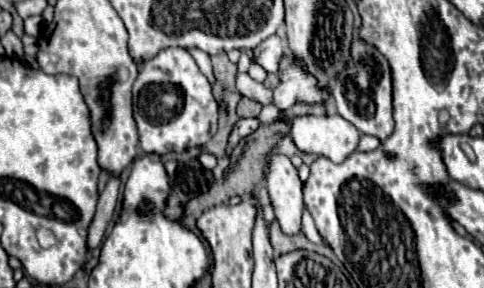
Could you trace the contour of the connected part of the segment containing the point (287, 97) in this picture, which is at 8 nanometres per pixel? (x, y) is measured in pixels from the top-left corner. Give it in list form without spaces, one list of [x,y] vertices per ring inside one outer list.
[[[284,57],[280,69],[280,85],[274,89],[274,105],[290,109],[294,103],[318,105],[330,97],[328,89],[318,85],[318,79],[296,57]]]

